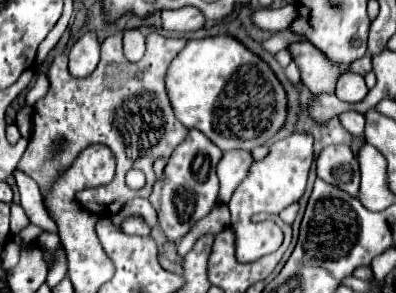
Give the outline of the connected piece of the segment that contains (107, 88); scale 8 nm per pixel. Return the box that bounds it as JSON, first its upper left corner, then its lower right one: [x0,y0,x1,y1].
[16,32,188,216]

